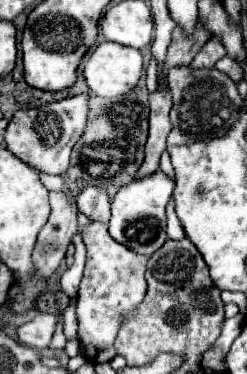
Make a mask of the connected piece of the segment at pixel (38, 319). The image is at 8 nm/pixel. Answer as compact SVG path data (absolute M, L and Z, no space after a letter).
M38 312L30 322L22 324L18 328L18 340L22 344L30 346L30 348L44 350L44 348L48 348L52 336L54 336L54 330L56 330L58 320L60 320L58 314Z

